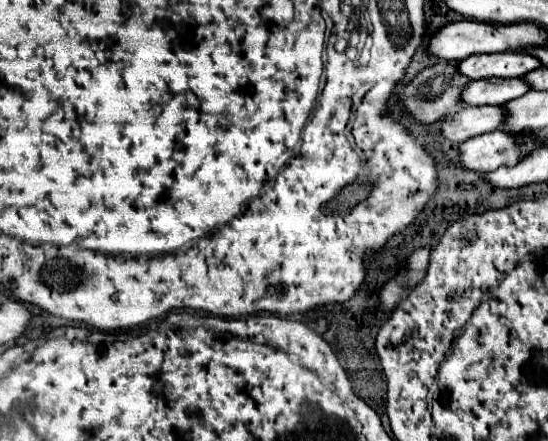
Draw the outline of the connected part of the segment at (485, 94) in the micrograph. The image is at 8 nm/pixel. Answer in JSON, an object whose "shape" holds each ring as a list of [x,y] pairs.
{"shape":[[[523,77],[515,79],[479,79],[471,81],[461,97],[467,105],[505,105],[517,97],[523,97],[527,91],[531,91],[529,83]]]}

